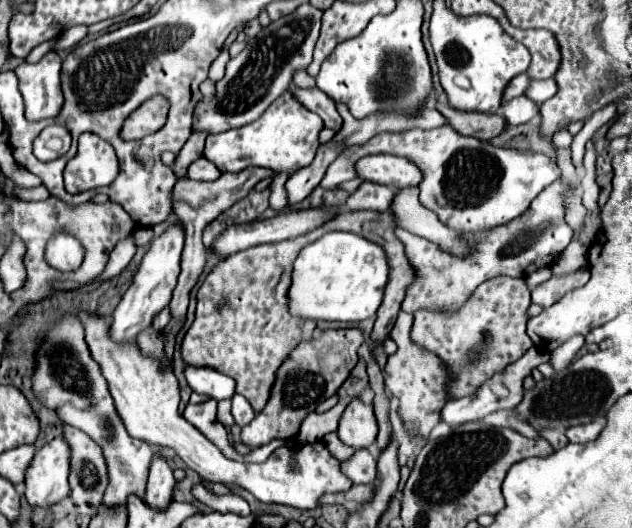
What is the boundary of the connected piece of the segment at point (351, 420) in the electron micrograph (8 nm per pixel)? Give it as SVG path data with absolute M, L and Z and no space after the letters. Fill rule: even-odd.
M352 399L340 419L338 437L344 445L354 449L366 449L376 441L378 425L372 405L364 405L360 399Z

